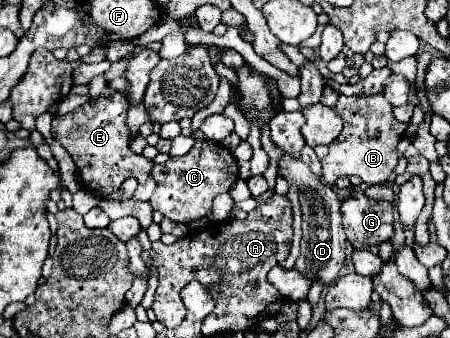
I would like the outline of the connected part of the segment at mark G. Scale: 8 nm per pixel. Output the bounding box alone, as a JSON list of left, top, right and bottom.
[341,189,393,249]

